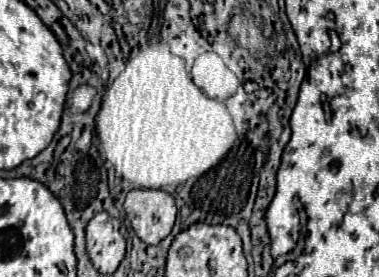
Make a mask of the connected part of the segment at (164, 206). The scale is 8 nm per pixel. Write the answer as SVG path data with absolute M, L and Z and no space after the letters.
M134 189L124 199L124 211L134 233L150 245L158 245L176 219L174 197L160 189Z

